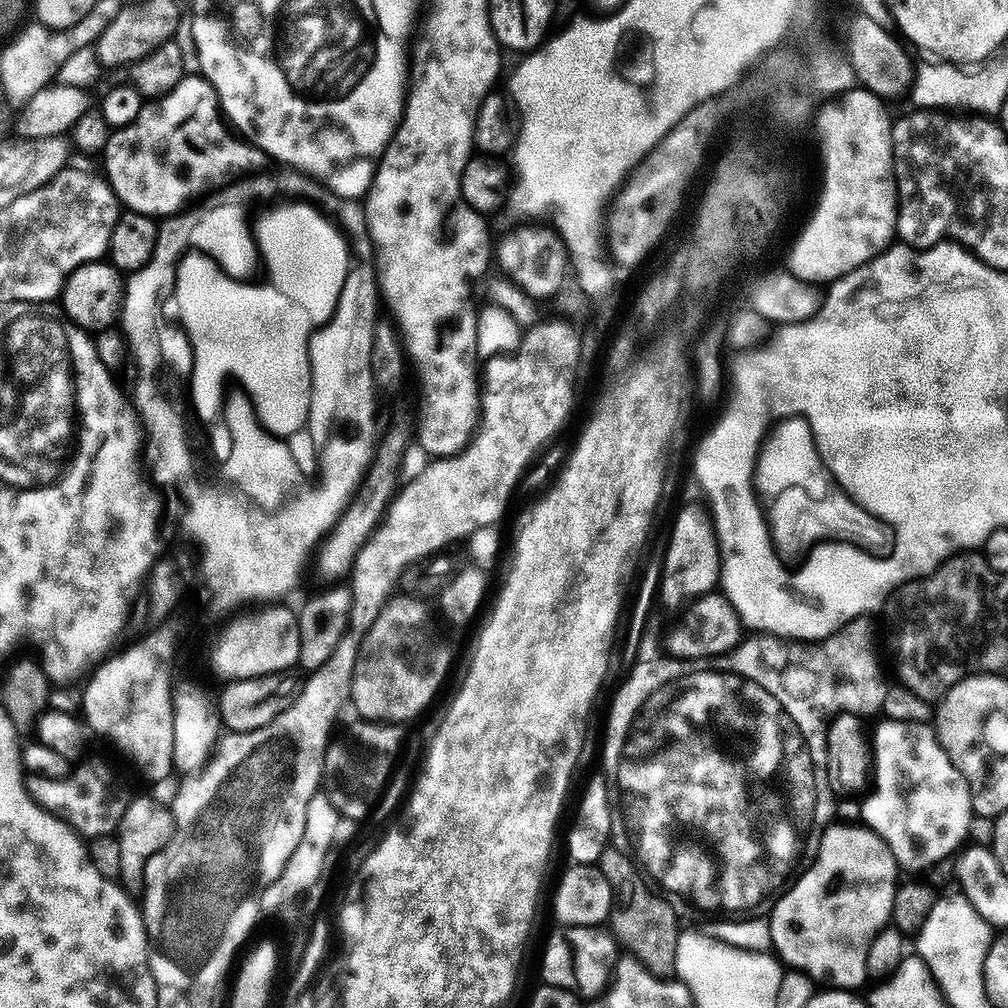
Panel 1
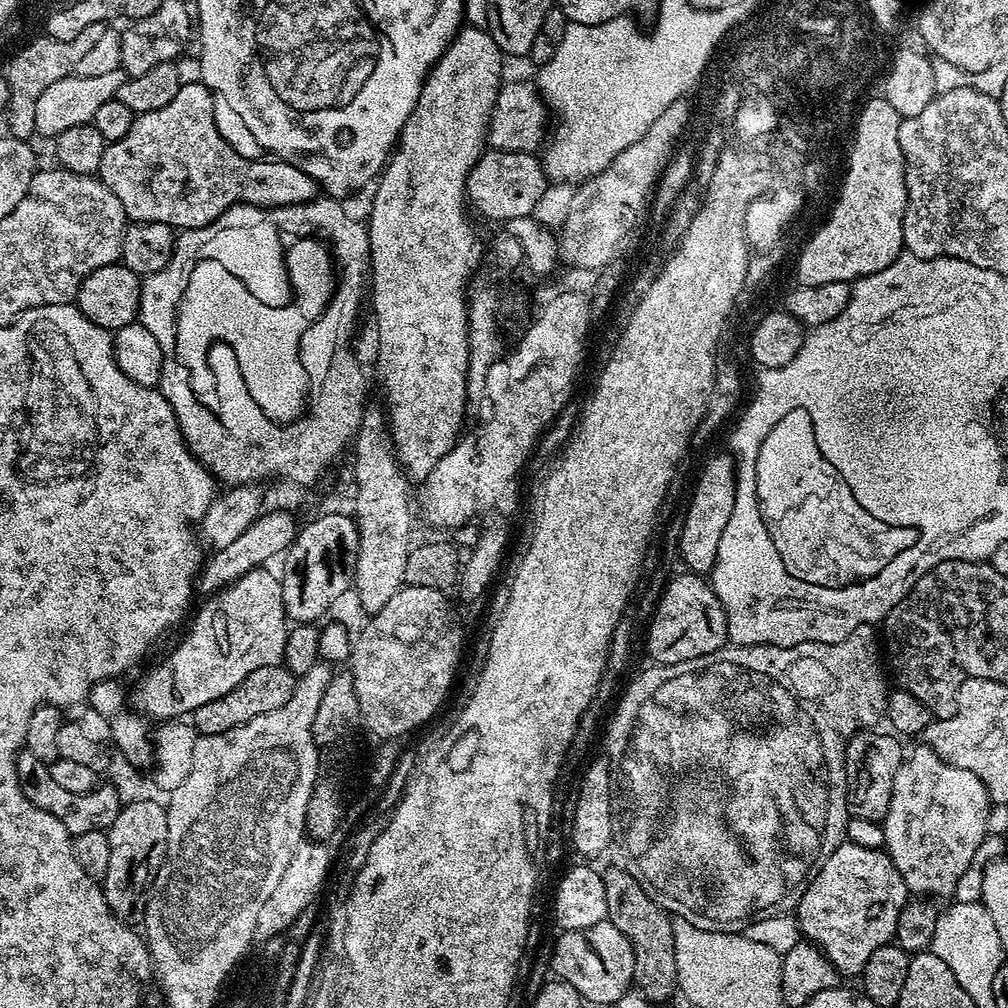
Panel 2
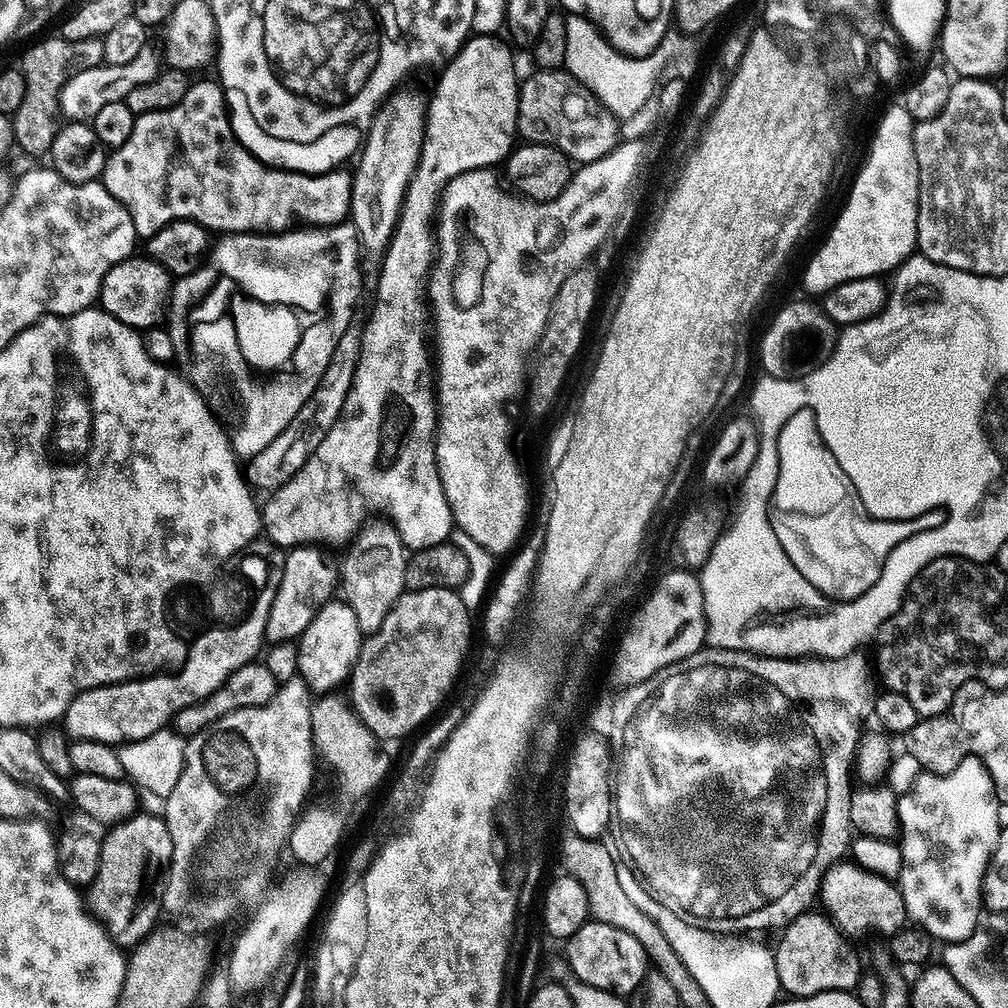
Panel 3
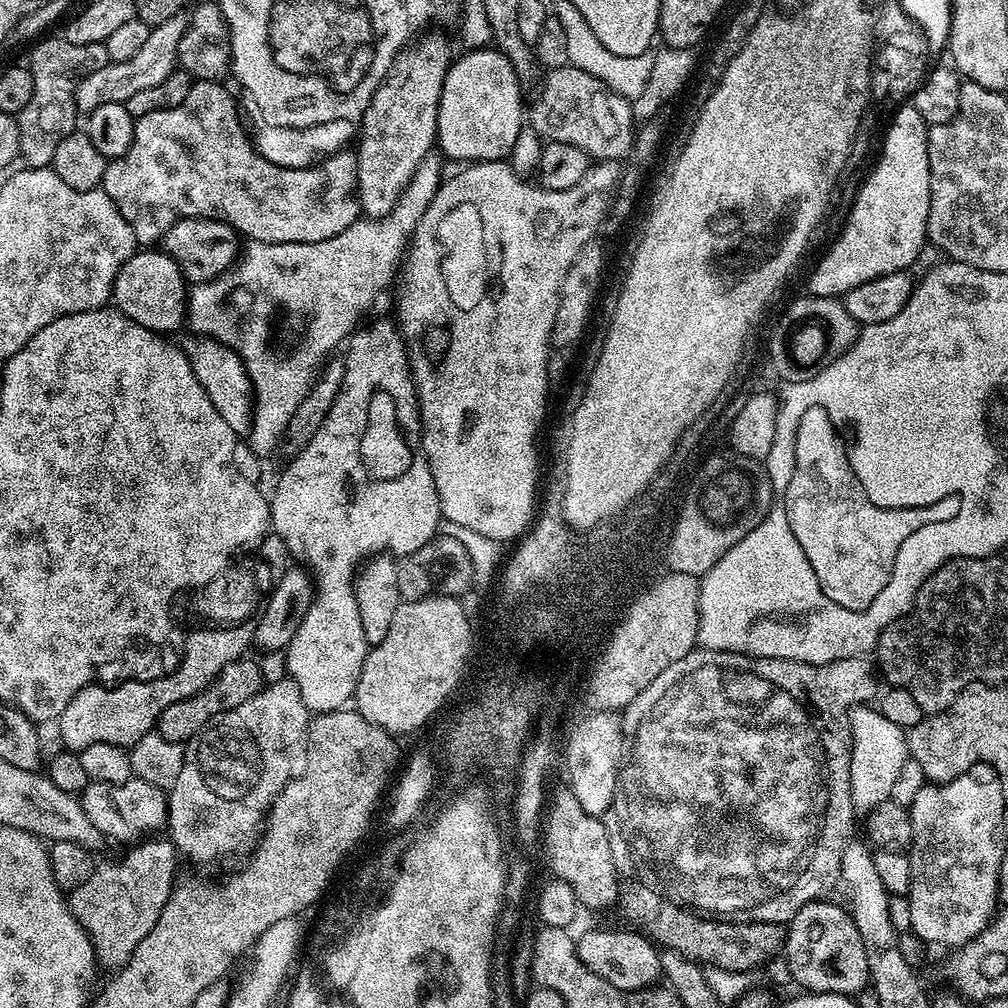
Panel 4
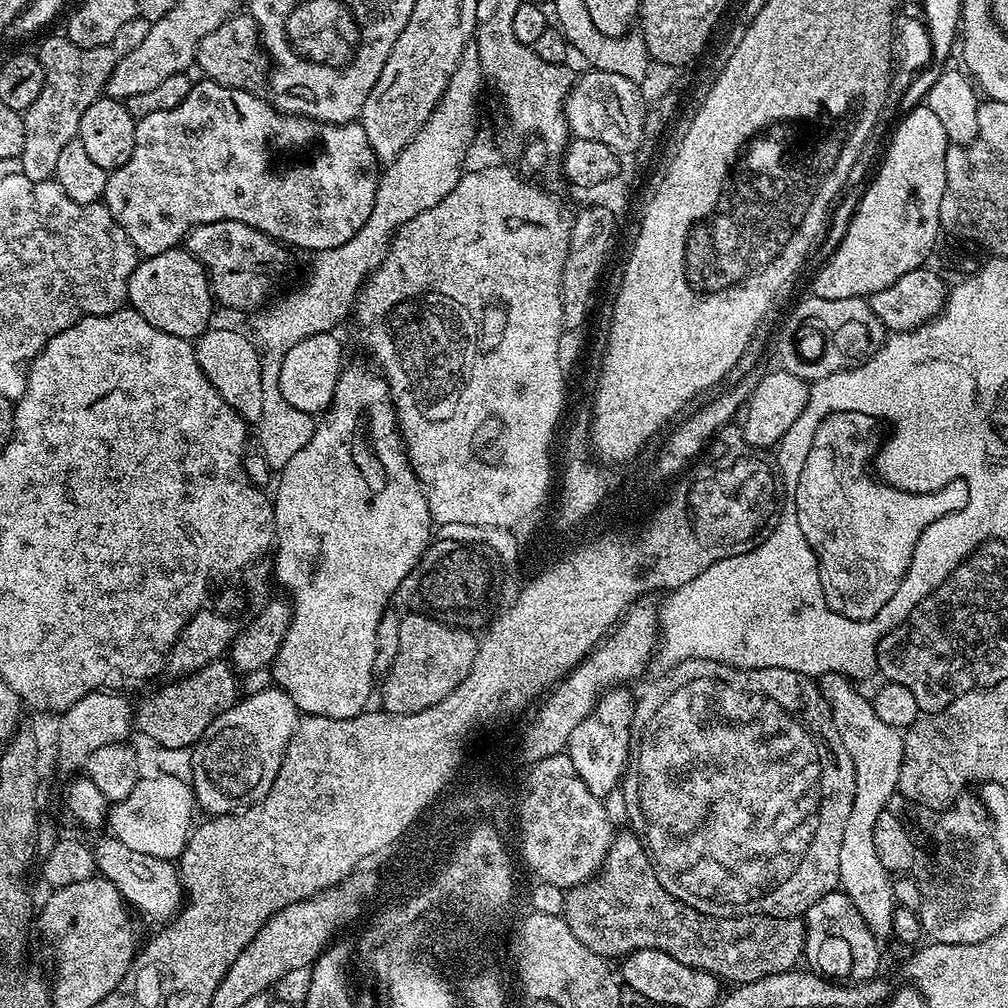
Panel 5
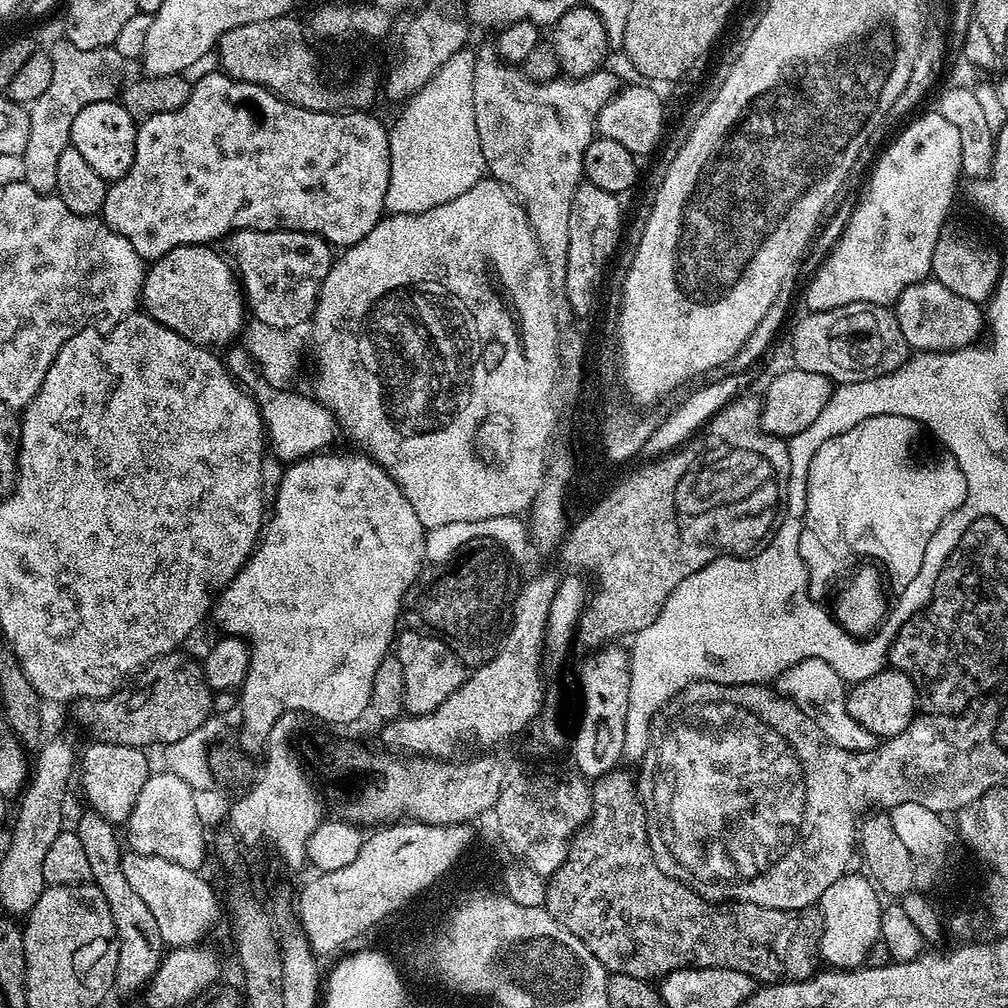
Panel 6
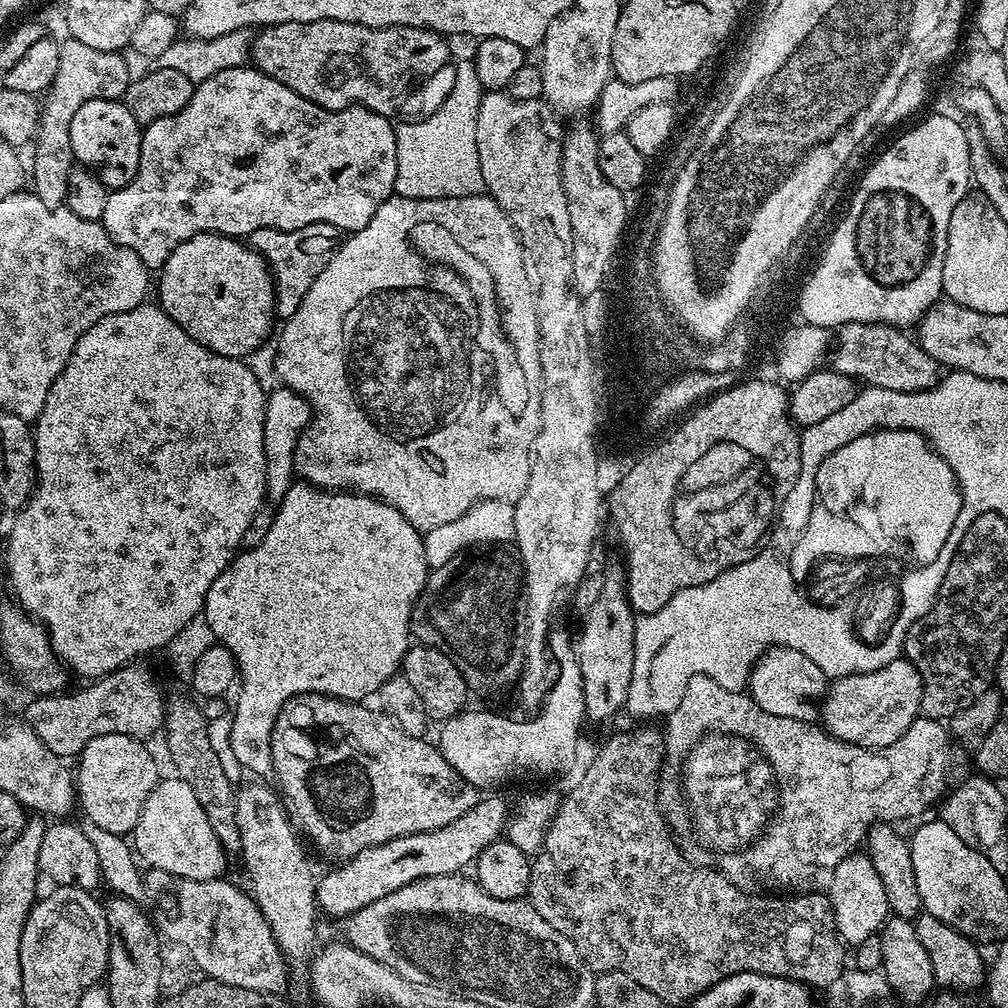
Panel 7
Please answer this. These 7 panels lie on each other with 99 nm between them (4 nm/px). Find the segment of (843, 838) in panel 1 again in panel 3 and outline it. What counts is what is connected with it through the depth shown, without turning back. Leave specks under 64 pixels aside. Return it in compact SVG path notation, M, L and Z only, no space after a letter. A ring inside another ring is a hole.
M841 862L832 865L820 882L819 903L829 920L849 938L868 936L877 932L883 938L890 938L905 927L906 913L899 887L885 876L861 868L855 862Z

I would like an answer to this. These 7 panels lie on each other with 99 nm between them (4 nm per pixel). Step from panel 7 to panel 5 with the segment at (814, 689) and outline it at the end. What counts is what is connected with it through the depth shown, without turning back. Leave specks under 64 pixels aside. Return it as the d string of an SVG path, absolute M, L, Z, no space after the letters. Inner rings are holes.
M825 672L819 677L818 687L823 703L828 703L830 719L842 738L846 754L854 762L854 802L850 806L850 818L846 818L846 830L842 830L842 850L838 850L839 887L858 906L858 914L870 926L870 934L881 942L892 936L896 908L892 898L890 873L878 859L874 847L874 826L878 814L891 804L900 786L900 768L904 764L904 738L901 729L886 726L878 718L876 705L859 692L849 677L838 672Z

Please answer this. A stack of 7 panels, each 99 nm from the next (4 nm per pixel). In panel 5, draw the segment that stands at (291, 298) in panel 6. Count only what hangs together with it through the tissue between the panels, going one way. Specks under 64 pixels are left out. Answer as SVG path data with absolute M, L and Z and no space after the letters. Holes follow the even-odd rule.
M233 220L208 222L197 228L191 228L186 237L186 247L188 253L197 256L201 266L207 270L208 286L212 289L213 297L221 305L241 310L261 307L261 305L259 306L260 299L267 294L268 287L283 278L284 271L288 268L288 255L290 255L289 249L279 240L272 240L266 234L246 226L246 222L234 222Z

